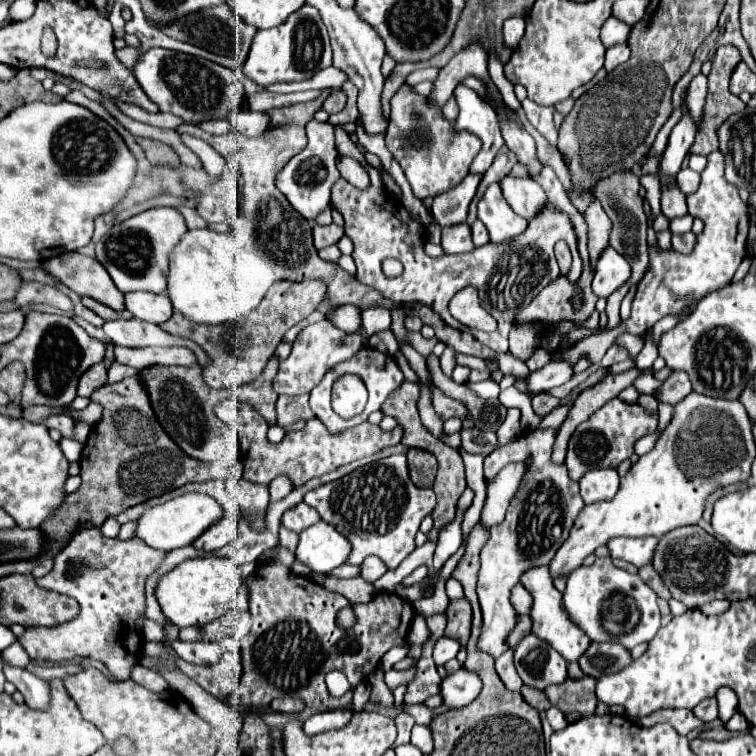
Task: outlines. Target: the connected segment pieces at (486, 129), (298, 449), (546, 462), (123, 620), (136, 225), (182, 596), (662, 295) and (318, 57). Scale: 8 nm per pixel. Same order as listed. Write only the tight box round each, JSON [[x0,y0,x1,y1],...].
[[454,85,504,173],[216,399,402,487],[478,429,584,657],[18,527,166,679],[96,207,188,293],[156,557,256,627],[610,151,748,337],[244,5,332,87]]

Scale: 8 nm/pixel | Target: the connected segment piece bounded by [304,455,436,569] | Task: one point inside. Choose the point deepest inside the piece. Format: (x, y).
(378, 508)

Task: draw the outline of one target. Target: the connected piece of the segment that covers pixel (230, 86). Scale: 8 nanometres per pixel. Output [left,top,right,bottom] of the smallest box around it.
[132,49,246,125]

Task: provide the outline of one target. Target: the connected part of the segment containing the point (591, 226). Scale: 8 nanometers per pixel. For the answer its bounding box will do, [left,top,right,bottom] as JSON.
[584,199,612,269]

